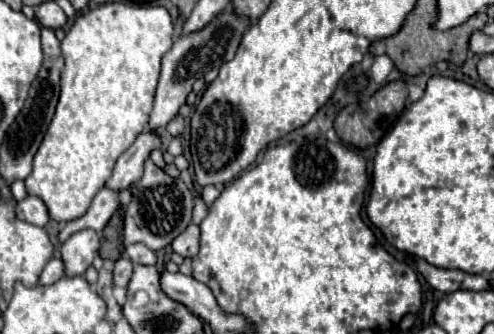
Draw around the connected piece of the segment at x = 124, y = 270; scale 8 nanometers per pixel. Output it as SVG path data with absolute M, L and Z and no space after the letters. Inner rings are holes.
M120 256L114 268L114 286L126 286L132 276L132 262L128 256Z

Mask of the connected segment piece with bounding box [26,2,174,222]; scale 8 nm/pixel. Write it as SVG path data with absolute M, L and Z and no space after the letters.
M106 2L86 12L80 12L62 40L64 70L60 80L60 100L48 132L34 156L34 166L26 178L26 190L38 196L48 206L50 218L56 222L70 222L80 218L96 192L110 178L120 154L124 154L132 140L146 130L148 114L154 102L154 90L160 76L160 60L172 48L172 18L164 6Z

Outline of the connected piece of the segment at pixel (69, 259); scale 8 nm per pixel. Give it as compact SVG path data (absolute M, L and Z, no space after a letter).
M80 230L72 234L60 248L66 276L84 276L100 246L100 234L94 230Z

